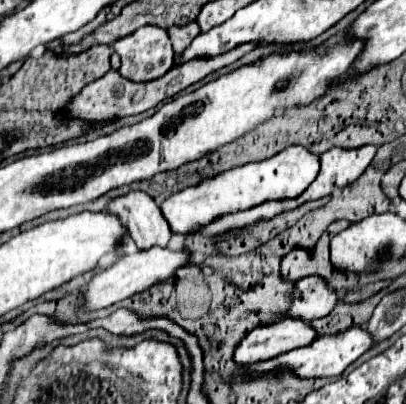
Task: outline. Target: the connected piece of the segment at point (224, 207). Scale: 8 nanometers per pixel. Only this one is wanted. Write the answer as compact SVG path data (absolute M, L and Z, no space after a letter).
M288 146L286 150L278 152L276 156L260 162L250 162L246 166L236 166L234 170L224 170L212 178L198 182L196 186L184 188L172 196L168 196L160 210L168 220L172 232L176 234L192 234L198 226L212 222L218 216L246 210L258 206L266 200L280 200L280 198L294 198L302 194L308 184L318 176L320 162L318 156L308 152L302 146Z

